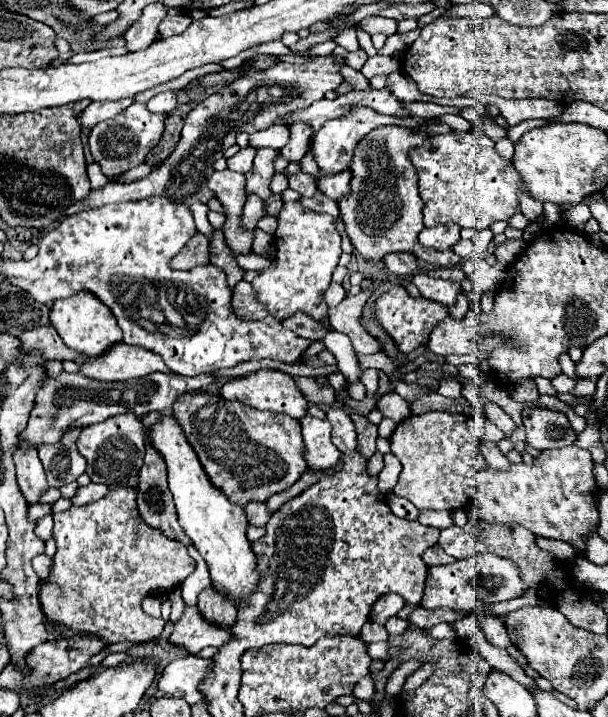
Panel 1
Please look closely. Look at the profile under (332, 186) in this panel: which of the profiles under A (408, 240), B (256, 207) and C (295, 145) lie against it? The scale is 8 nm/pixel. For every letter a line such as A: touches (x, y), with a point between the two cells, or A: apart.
A: touches (349, 184)
B: apart
C: apart

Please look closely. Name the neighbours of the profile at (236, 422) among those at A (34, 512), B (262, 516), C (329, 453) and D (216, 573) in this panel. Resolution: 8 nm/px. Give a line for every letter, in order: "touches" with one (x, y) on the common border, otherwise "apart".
A: apart
B: touches (256, 501)
C: touches (303, 443)
D: touches (201, 464)

